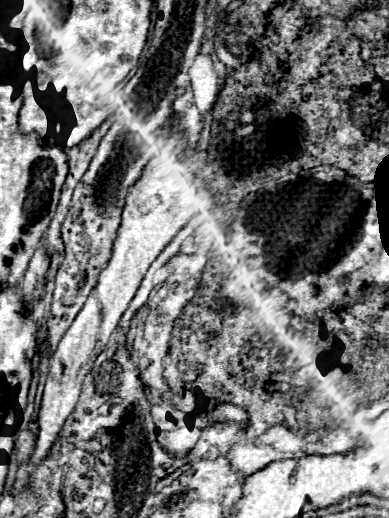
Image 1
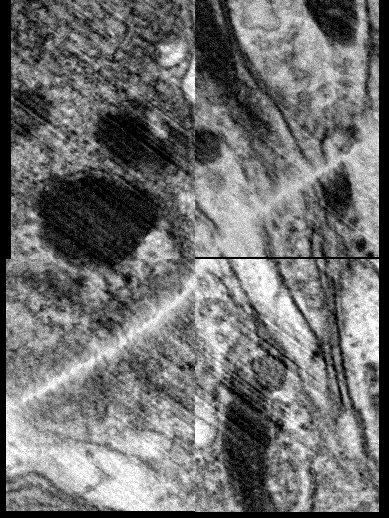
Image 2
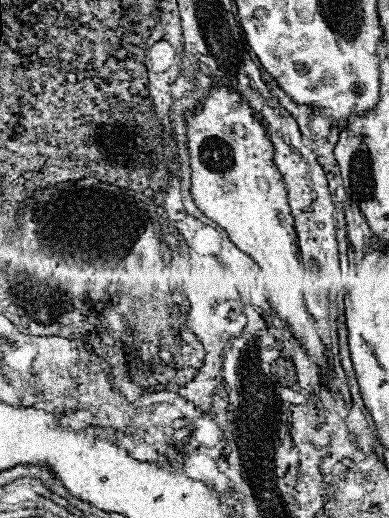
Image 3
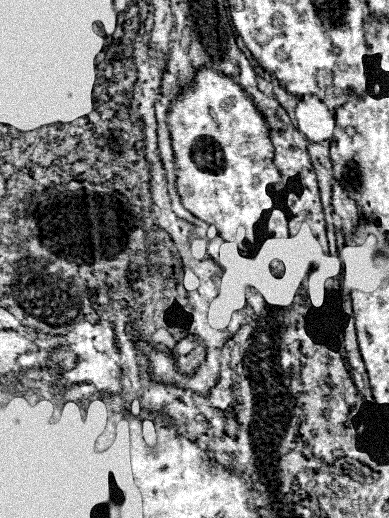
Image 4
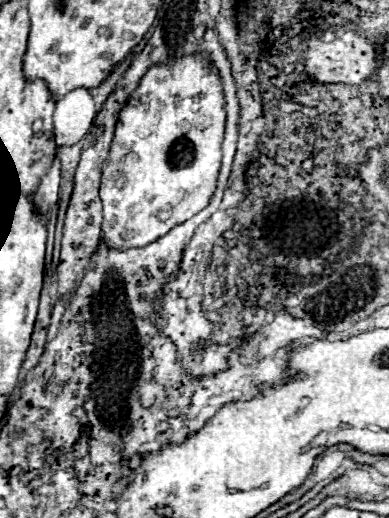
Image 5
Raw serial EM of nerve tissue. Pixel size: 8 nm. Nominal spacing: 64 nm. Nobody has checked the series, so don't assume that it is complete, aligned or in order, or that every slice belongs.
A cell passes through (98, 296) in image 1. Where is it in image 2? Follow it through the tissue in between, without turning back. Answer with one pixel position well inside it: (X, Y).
(223, 180)

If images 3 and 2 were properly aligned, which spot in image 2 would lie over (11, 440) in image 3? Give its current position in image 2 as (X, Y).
(17, 438)

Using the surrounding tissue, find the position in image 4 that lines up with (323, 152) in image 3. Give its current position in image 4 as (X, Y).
(315, 151)

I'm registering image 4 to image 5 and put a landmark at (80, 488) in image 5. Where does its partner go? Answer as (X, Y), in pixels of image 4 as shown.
(308, 488)

